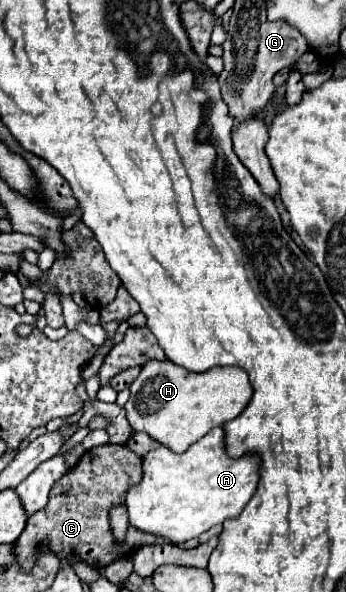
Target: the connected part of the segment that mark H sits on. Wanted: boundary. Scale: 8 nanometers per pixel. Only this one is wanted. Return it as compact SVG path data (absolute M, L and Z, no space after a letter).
M150 360L130 386L126 418L134 432L146 432L156 442L182 454L212 428L234 420L250 402L252 386L248 374L236 366L210 368L206 372L188 372L170 360Z

